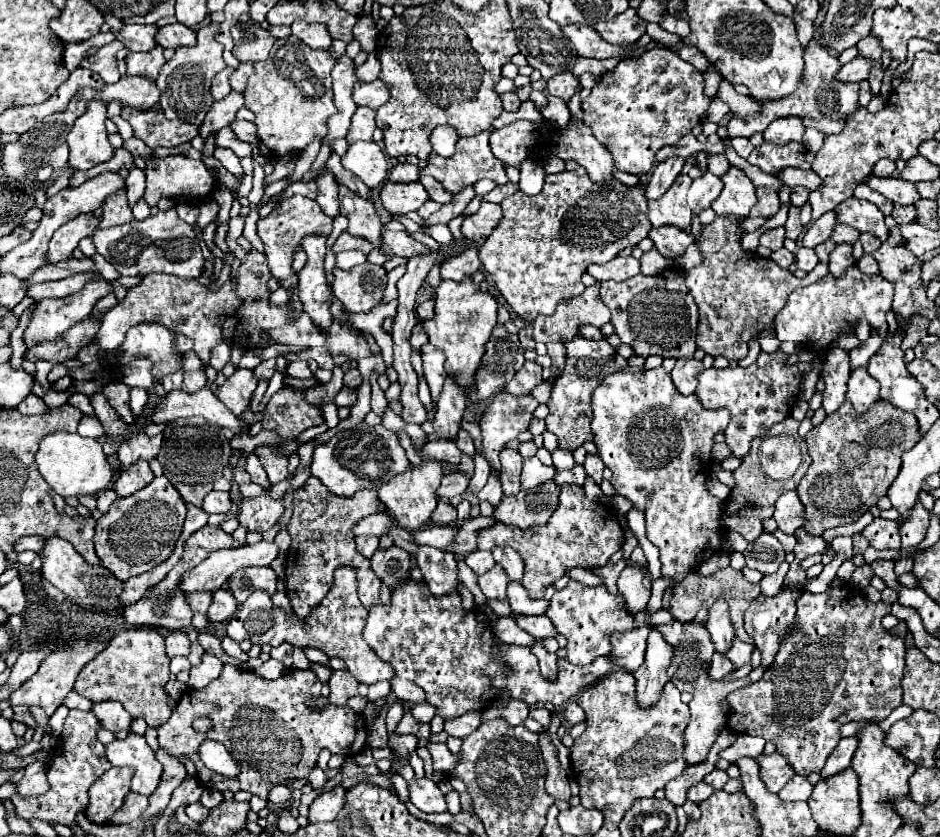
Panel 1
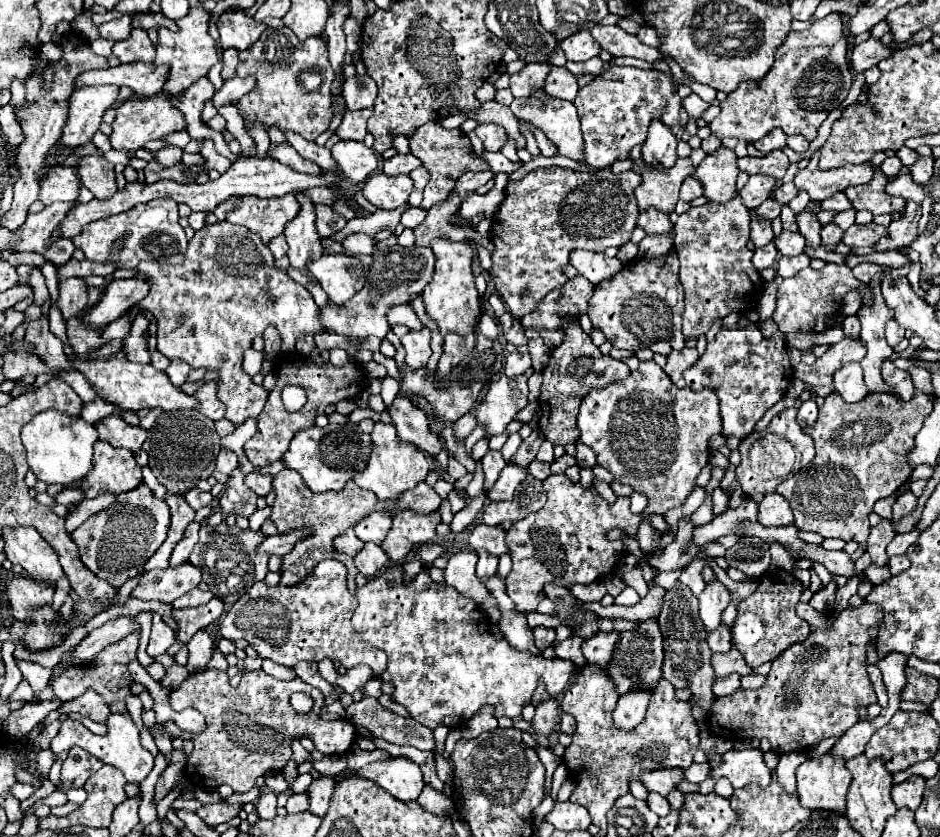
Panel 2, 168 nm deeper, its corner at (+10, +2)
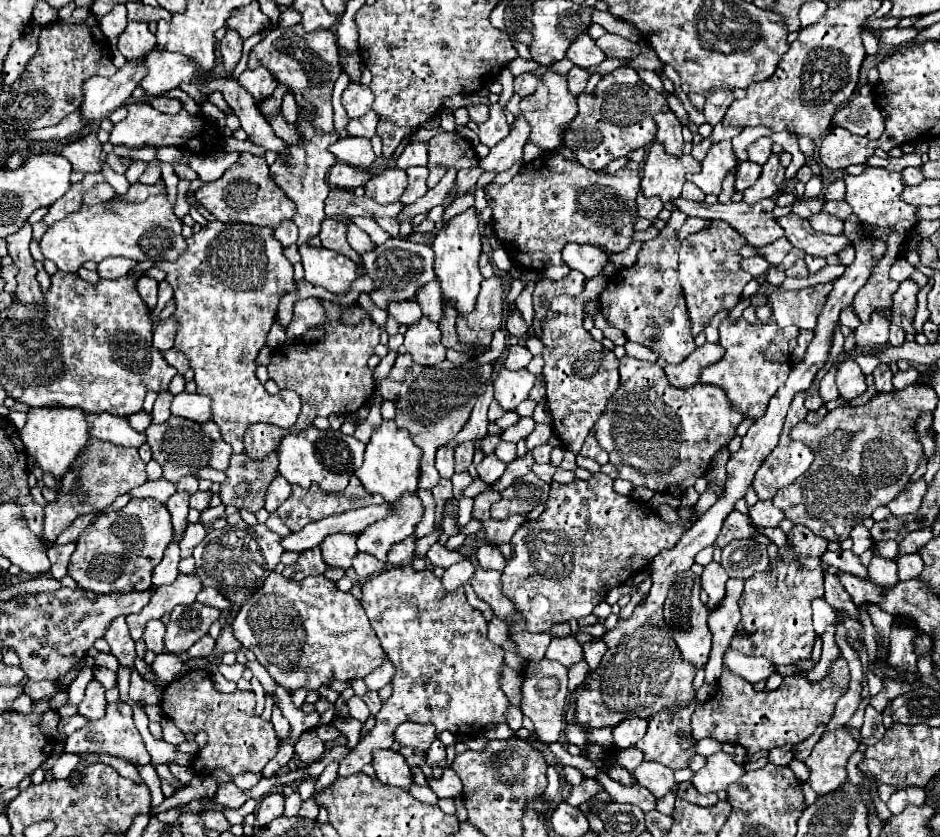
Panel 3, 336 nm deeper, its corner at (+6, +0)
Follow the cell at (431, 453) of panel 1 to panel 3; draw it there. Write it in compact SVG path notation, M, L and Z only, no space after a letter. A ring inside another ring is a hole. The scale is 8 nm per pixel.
M481 439L465 441L465 443L461 443L461 445L455 449L455 471L457 471L457 473L467 471L467 467L469 467L471 461L473 461L475 444L478 442L481 442Z

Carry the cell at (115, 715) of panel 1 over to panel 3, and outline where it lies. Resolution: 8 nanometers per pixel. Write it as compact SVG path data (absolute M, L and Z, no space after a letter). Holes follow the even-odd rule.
M91 679L85 691L85 699L79 703L79 715L85 719L101 719L101 715L105 715L105 705L105 687Z

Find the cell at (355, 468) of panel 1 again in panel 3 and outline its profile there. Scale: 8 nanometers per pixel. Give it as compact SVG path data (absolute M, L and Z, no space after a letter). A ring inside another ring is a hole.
M307 427L301 433L289 433L281 439L277 447L279 455L279 473L291 483L299 487L309 487L317 483L323 491L343 491L349 483L349 477L361 467L363 463L365 445L357 441L353 435L343 435L341 431L319 431L317 427Z

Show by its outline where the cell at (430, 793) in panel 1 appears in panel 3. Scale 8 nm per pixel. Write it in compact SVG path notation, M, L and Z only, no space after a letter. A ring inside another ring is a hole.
M393 749L373 751L371 765L373 765L375 773L377 773L377 779L381 783L385 783L385 785L407 789L413 783L411 781L411 767L403 759L403 755L393 751Z

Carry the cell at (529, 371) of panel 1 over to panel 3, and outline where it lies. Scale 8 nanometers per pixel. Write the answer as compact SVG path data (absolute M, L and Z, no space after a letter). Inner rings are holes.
M509 345L507 349L507 359L505 359L505 367L511 369L511 371L517 371L517 369L523 369L527 367L527 363L531 361L531 353L527 347L523 345Z

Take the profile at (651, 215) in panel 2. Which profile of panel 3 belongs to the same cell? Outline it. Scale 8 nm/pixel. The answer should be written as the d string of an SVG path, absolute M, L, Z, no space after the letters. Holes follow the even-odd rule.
M641 193L637 195L637 213L639 213L639 217L655 221L661 209L663 209L661 199L649 199L649 197L641 195Z

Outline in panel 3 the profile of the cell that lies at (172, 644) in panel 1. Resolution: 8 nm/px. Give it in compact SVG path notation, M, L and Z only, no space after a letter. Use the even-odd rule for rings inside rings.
M149 621L143 633L143 641L147 645L147 649L161 653L163 649L163 637L165 637L165 625L163 621Z

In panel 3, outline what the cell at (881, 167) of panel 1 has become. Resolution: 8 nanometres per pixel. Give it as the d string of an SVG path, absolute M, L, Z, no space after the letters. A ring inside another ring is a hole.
M907 167L907 169L903 169L903 183L905 185L917 185L917 183L921 183L921 179L923 179L923 175L921 175L921 169L919 167Z

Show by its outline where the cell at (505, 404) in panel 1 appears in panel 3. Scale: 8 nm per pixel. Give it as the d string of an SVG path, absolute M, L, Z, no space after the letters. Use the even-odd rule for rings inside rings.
M505 367L499 369L495 375L495 401L505 411L515 411L515 407L529 397L529 391L533 389L535 375L527 369L521 371L509 371Z

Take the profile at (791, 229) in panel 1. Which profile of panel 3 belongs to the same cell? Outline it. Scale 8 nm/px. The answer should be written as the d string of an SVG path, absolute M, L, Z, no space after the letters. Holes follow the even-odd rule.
M793 213L779 217L777 223L785 229L787 239L793 247L799 247L805 253L815 255L815 257L835 255L841 249L845 249L849 243L849 239L845 235L825 235L825 233L813 231L813 227L809 225L807 219L801 219Z

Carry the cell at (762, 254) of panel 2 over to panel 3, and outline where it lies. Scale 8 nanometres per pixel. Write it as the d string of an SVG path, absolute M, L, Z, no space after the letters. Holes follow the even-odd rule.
M759 255L749 257L749 259L741 259L741 269L745 269L747 273L751 273L753 277L759 277L759 275L767 273L769 267L771 267L771 265L769 265L765 259L761 259Z

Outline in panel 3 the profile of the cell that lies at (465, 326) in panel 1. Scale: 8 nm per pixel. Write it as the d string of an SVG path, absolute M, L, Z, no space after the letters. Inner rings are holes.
M475 207L455 215L449 221L449 227L439 231L433 241L435 251L435 275L441 279L441 291L445 299L457 303L457 311L467 315L475 307L475 299L479 293L479 285L483 281L479 271L479 255L481 255L481 235L479 235L479 217Z

